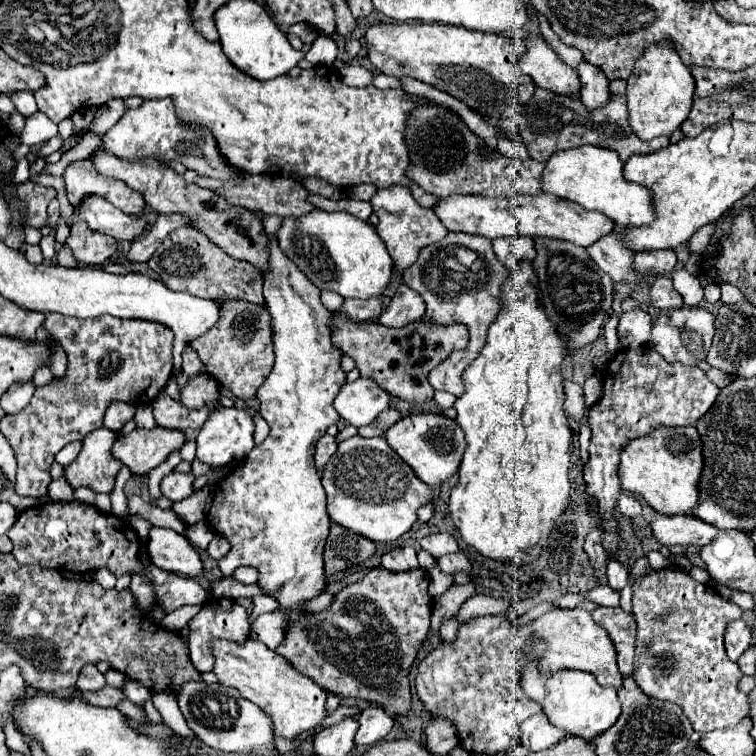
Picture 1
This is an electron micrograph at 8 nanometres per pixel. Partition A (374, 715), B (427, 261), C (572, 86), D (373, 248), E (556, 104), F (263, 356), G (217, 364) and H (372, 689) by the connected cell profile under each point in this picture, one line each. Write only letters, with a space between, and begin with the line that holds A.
A
B
C
D
E
F G
H

